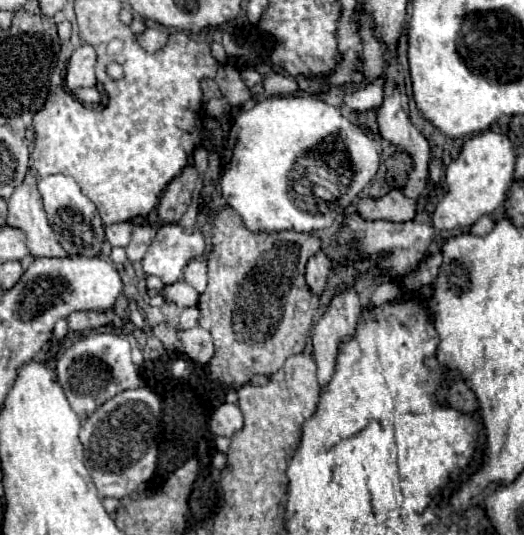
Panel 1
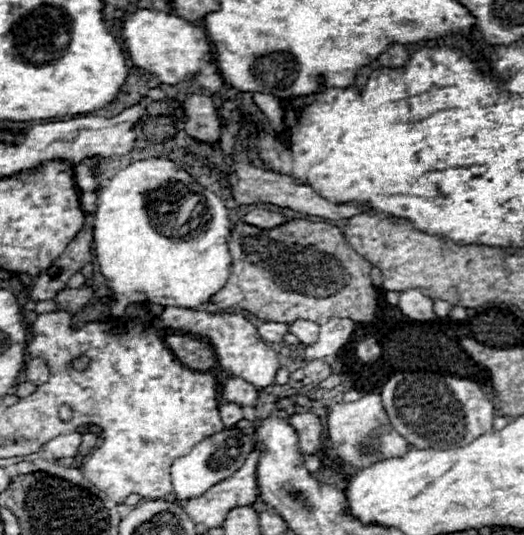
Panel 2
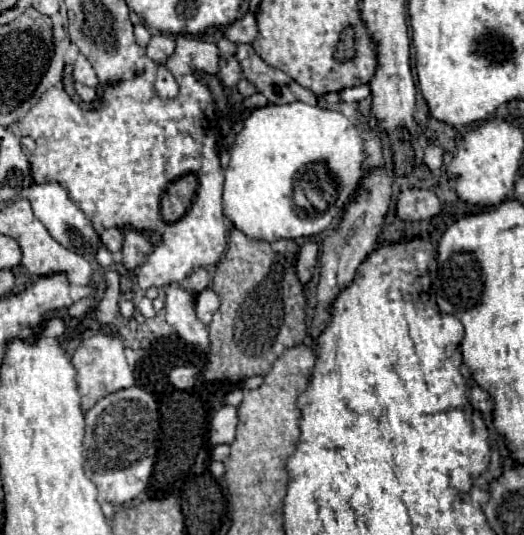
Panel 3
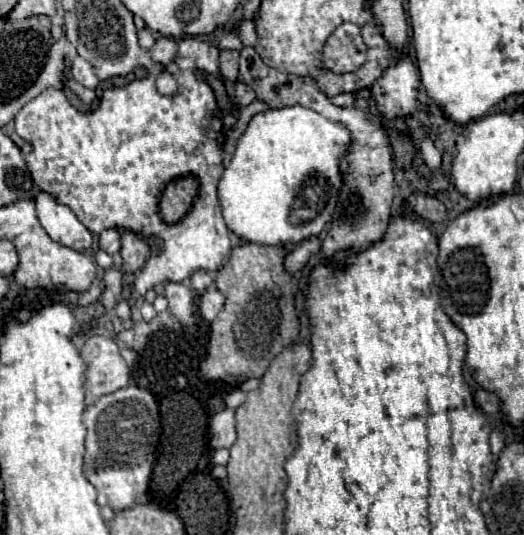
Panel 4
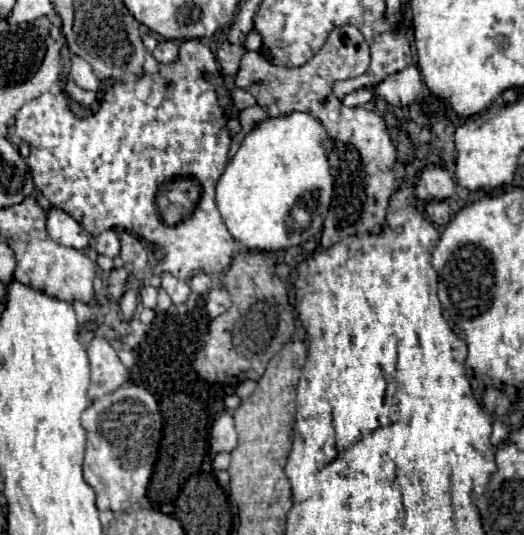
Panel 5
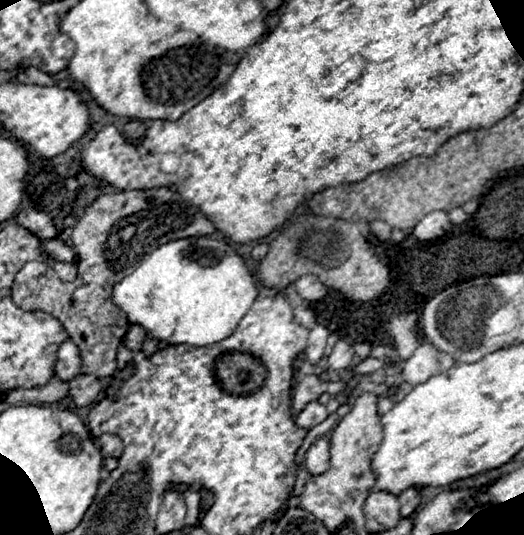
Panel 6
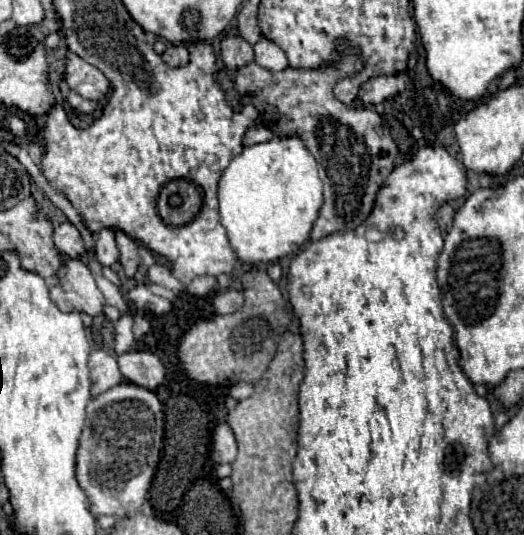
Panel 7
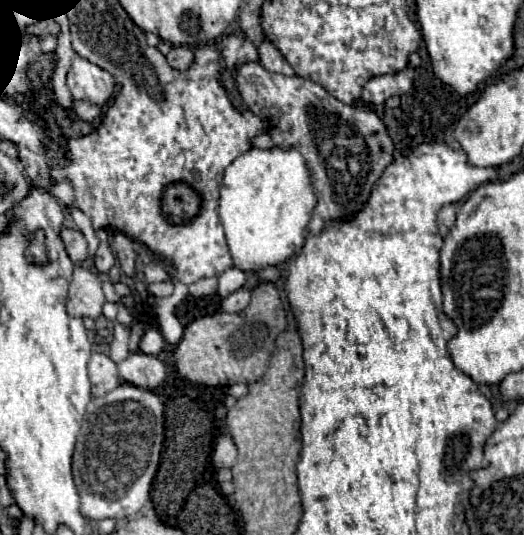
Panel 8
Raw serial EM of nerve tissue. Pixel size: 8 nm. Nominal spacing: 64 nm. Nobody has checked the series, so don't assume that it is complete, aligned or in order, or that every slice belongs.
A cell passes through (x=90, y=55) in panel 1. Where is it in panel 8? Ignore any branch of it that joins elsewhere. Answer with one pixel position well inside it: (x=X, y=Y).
(x=88, y=82)

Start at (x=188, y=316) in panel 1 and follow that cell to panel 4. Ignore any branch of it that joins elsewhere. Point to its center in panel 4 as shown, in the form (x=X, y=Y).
(x=213, y=302)

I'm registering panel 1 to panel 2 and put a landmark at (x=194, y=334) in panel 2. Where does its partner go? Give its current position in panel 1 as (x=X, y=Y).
(x=195, y=200)

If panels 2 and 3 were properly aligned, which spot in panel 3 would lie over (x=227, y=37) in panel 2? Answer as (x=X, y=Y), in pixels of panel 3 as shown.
(x=492, y=231)

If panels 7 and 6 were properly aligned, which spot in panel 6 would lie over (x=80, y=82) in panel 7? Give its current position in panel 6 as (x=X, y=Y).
(x=177, y=513)

